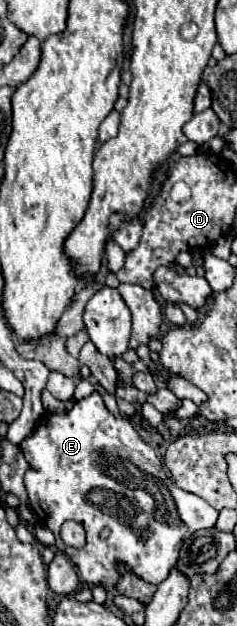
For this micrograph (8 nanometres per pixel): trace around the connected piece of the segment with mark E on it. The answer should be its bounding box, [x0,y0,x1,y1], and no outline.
[20,392,218,586]

